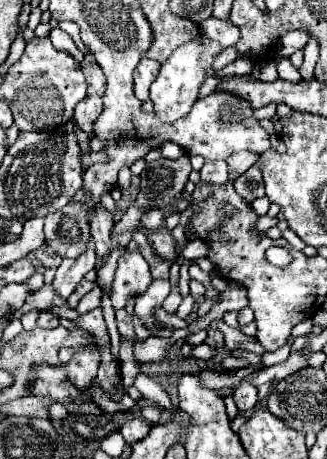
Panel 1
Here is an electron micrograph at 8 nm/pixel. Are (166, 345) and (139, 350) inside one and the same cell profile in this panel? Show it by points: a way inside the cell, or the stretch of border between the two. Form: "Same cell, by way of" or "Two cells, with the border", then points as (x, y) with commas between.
Same cell, by way of (153, 348)

